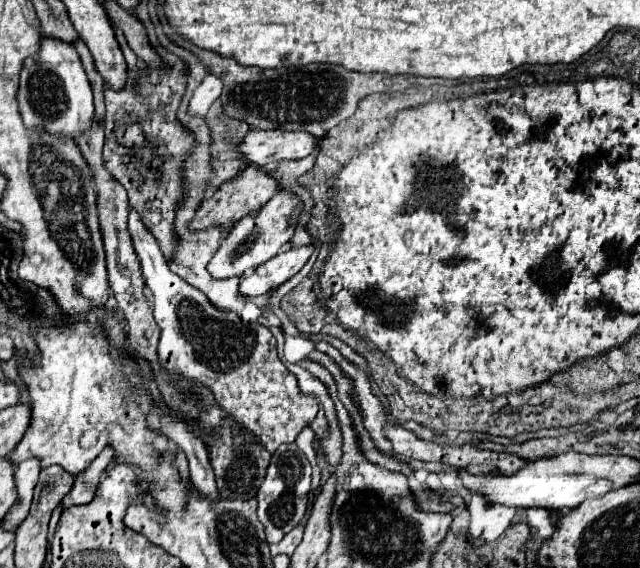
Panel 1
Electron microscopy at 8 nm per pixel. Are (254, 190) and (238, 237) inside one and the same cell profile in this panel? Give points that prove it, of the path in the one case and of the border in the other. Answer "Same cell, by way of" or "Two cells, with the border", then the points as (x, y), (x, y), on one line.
Two cells, with the border (237, 221), (239, 221), (243, 216), (246, 216), (251, 212), (257, 211), (261, 206), (263, 206), (265, 202), (268, 202), (278, 191)

